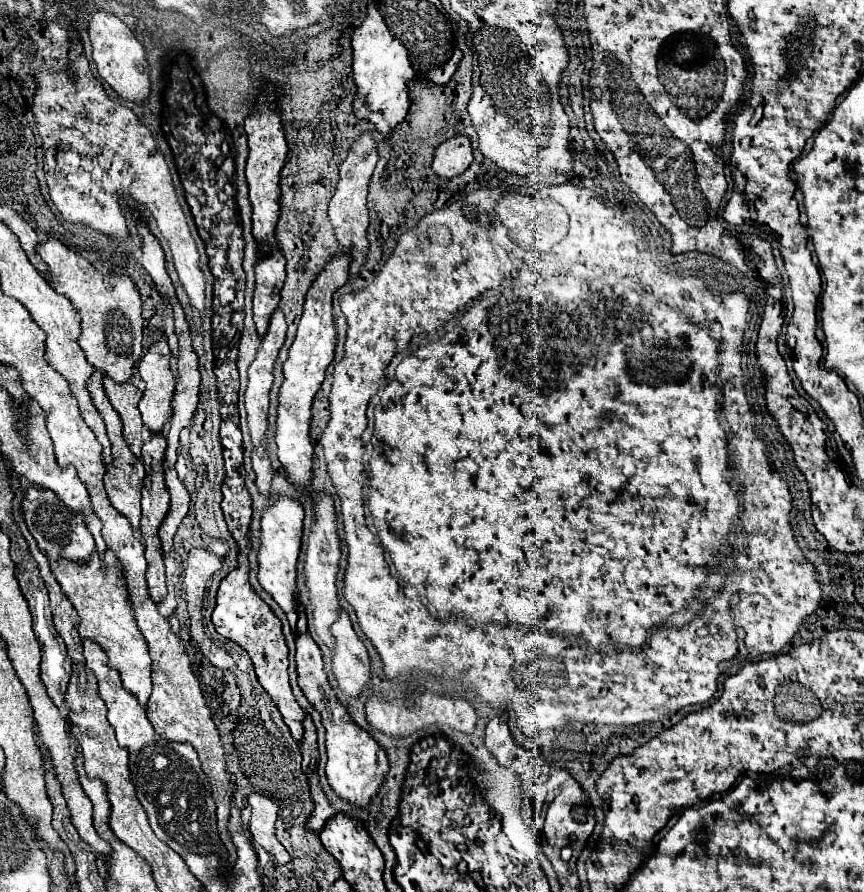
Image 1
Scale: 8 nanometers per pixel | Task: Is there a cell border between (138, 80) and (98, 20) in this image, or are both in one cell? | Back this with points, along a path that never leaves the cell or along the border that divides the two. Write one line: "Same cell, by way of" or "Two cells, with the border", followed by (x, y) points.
Same cell, by way of (110, 38)

